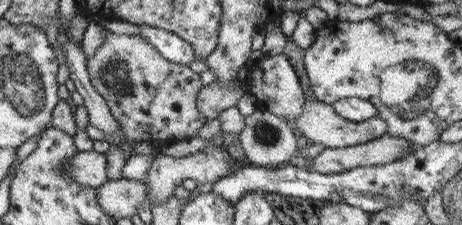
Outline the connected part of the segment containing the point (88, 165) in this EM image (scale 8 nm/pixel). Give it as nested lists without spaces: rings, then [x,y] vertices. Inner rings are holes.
[[[79,151],[76,157],[63,165],[68,176],[80,186],[98,188],[110,181],[107,170],[108,159],[104,154],[91,151]]]

